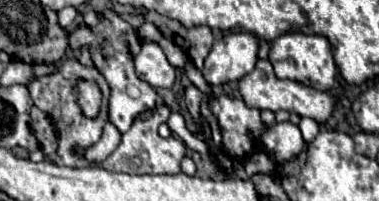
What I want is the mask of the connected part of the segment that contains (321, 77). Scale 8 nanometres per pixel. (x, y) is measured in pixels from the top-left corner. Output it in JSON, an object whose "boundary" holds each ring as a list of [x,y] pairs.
{"boundary":[[[292,32],[278,36],[276,40],[270,42],[270,54],[268,60],[274,66],[274,72],[278,78],[288,78],[302,82],[306,86],[314,86],[316,90],[328,92],[334,86],[336,80],[336,64],[332,58],[332,48],[330,42],[324,36],[308,36],[302,32]]]}

